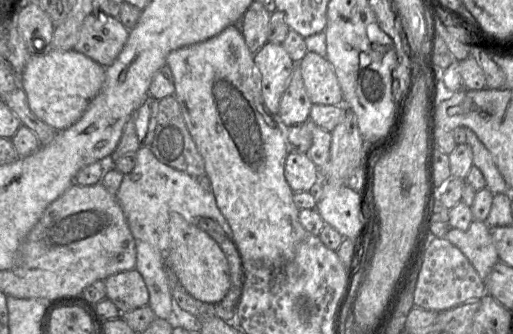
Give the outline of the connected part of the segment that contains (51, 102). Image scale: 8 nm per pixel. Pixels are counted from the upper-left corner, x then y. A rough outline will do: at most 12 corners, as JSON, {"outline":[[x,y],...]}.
{"outline":[[74,49],[30,56],[19,85],[56,131],[81,118],[105,69]]}

